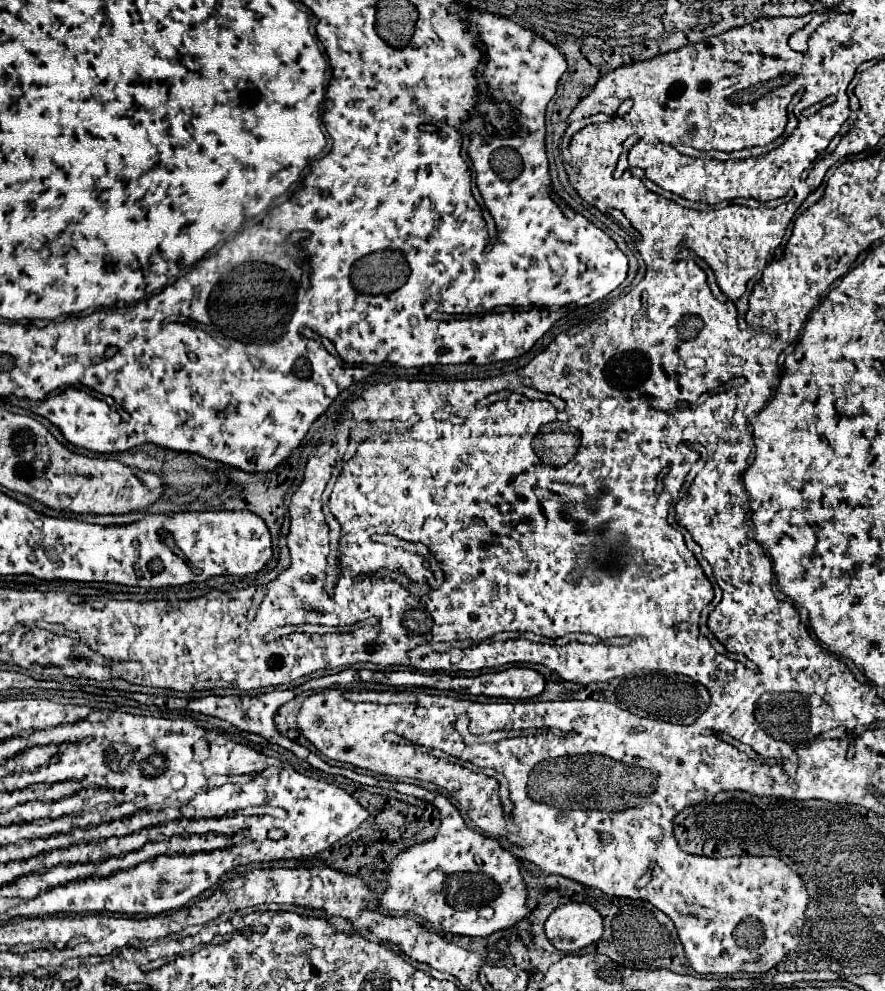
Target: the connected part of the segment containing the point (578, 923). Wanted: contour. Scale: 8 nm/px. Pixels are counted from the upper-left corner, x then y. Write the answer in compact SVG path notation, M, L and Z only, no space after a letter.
M570 902L556 908L546 920L546 936L554 948L570 954L602 936L602 916L594 906Z

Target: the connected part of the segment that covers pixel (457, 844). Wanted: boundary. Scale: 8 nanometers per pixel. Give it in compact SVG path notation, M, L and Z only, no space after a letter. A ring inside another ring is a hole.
M438 794L432 804L442 814L440 830L432 840L402 850L390 862L386 888L378 896L378 908L382 912L414 912L434 930L464 936L488 936L514 926L528 914L526 884L516 858L496 838L470 830L460 812L444 796ZM460 872L474 876L450 876ZM482 906L490 906L494 916L480 918L478 912Z

